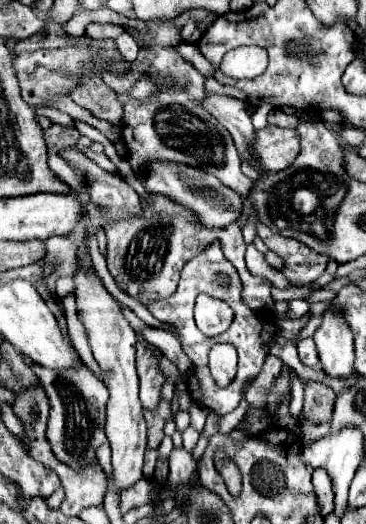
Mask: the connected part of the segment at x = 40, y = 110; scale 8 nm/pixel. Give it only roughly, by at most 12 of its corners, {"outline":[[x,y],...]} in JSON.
{"outline":[[37,107],[37,115],[49,117],[57,125],[75,125],[69,115],[61,111]]}

